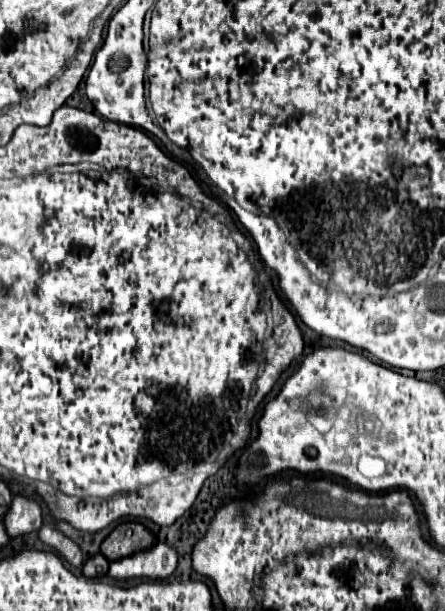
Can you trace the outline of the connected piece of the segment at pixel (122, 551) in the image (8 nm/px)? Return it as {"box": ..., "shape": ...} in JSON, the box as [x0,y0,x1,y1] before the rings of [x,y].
{"box":[102,522,156,562],"shape":[[[122,522],[102,542],[102,554],[110,562],[114,562],[118,558],[126,558],[126,556],[132,556],[136,552],[148,550],[154,544],[156,544],[156,538],[142,524]]]}

